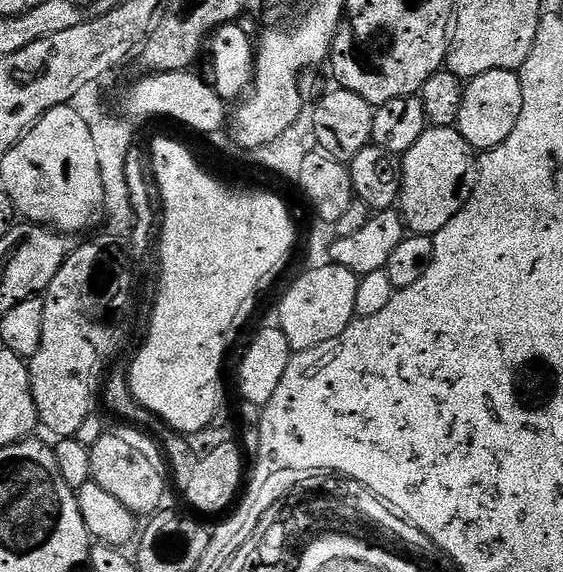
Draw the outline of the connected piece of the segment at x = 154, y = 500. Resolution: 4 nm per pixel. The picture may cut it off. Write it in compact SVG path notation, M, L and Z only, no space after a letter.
M104 432L96 441L91 441L92 480L98 486L105 488L114 498L125 504L134 514L148 512L152 514L161 507L164 500L164 491L170 488L170 476L166 471L166 460L160 457L160 448L148 436L140 432Z

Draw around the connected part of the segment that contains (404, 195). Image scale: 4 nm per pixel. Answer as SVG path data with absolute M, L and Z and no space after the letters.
M455 127L424 129L422 138L410 146L410 150L403 153L402 167L404 169L404 187L400 189L398 201L399 211L404 217L407 231L420 236L435 237L462 210L462 206L472 196L472 185L478 179L478 152L462 138L462 134Z

